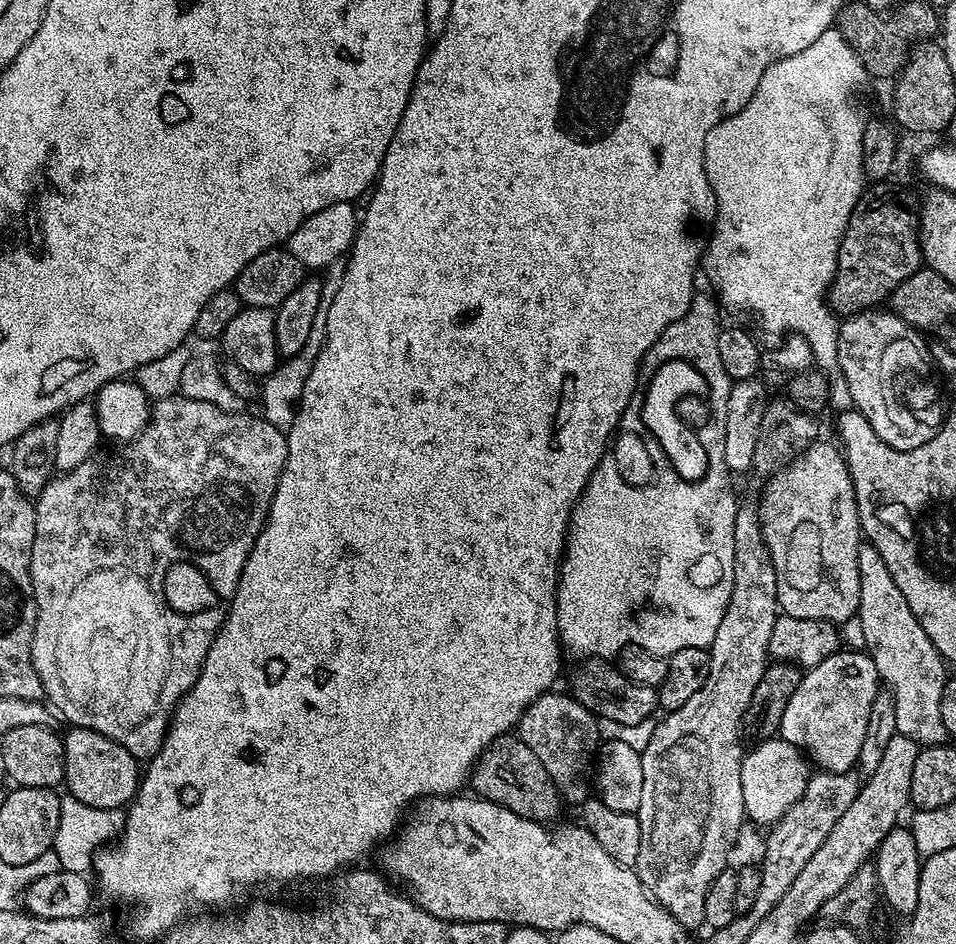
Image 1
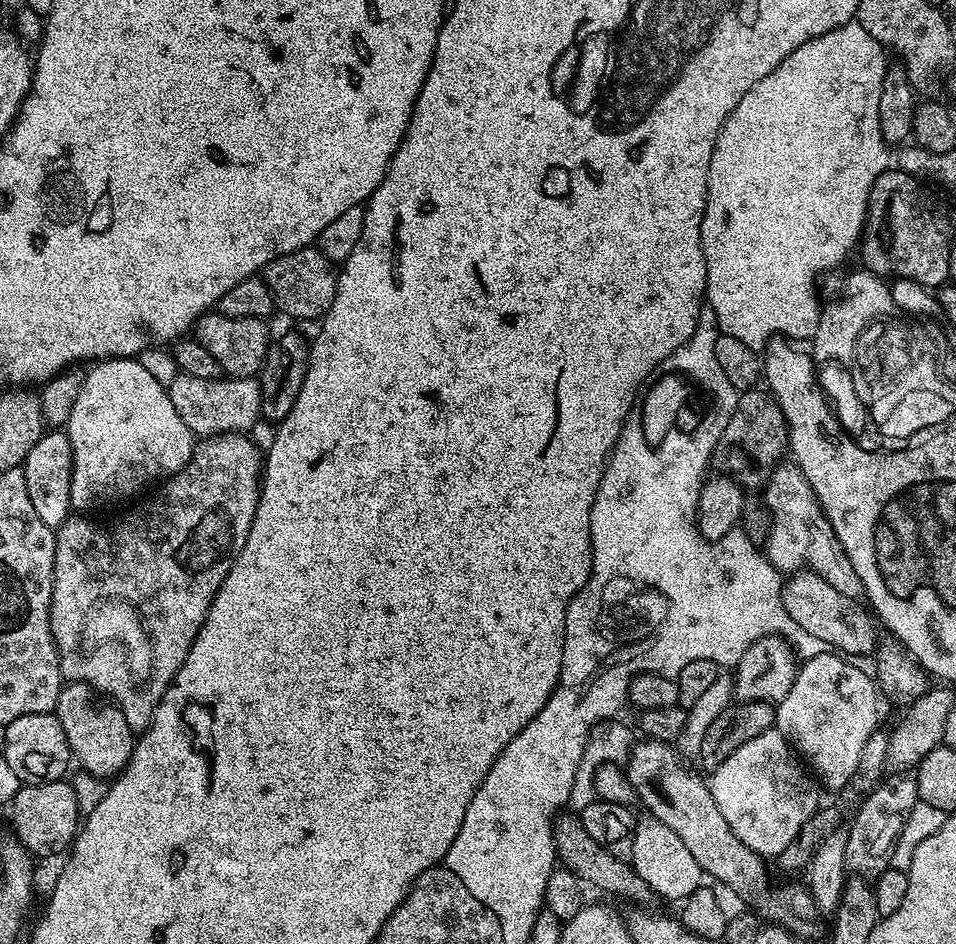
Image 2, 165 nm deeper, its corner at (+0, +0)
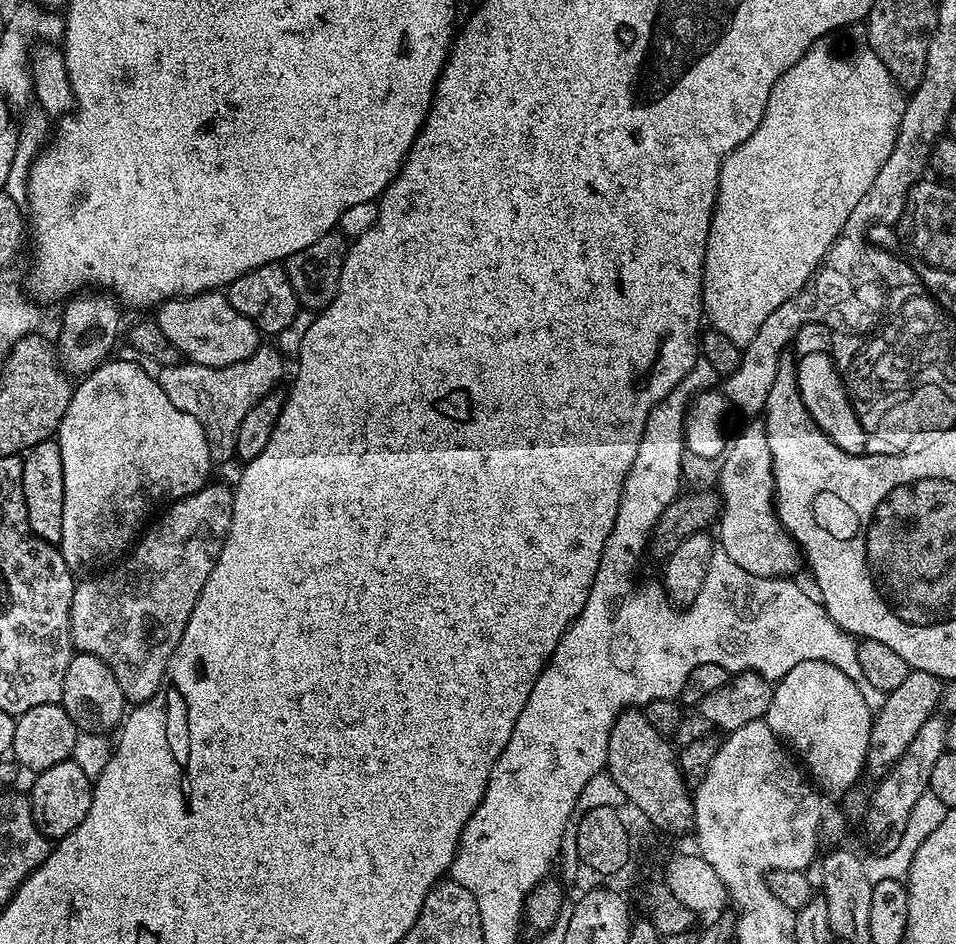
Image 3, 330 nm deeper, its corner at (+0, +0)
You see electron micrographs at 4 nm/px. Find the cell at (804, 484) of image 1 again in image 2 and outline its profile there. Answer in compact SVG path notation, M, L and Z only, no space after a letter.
M809 570L799 571L784 580L782 602L786 606L786 614L790 614L790 618L794 618L794 622L798 622L802 630L806 630L806 634L814 634L814 638L822 638L822 642L826 642L829 649L848 658L860 658L856 656L876 652L877 625L869 609L863 603L855 604L852 600L855 599L849 593L838 593L825 578Z

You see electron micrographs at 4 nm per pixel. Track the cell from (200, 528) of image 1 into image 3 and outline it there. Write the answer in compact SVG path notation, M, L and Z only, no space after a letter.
M209 482L194 494L169 503L157 518L156 525L139 537L138 543L119 561L121 564L117 568L77 583L70 606L72 647L76 652L102 658L102 662L114 670L114 678L118 678L118 686L122 686L125 701L133 705L155 696L166 679L170 658L186 630L186 622L190 622L198 594L202 594L202 586L206 586L206 578L210 578L210 570L214 570L230 530L232 493L229 485L227 488L224 484Z

